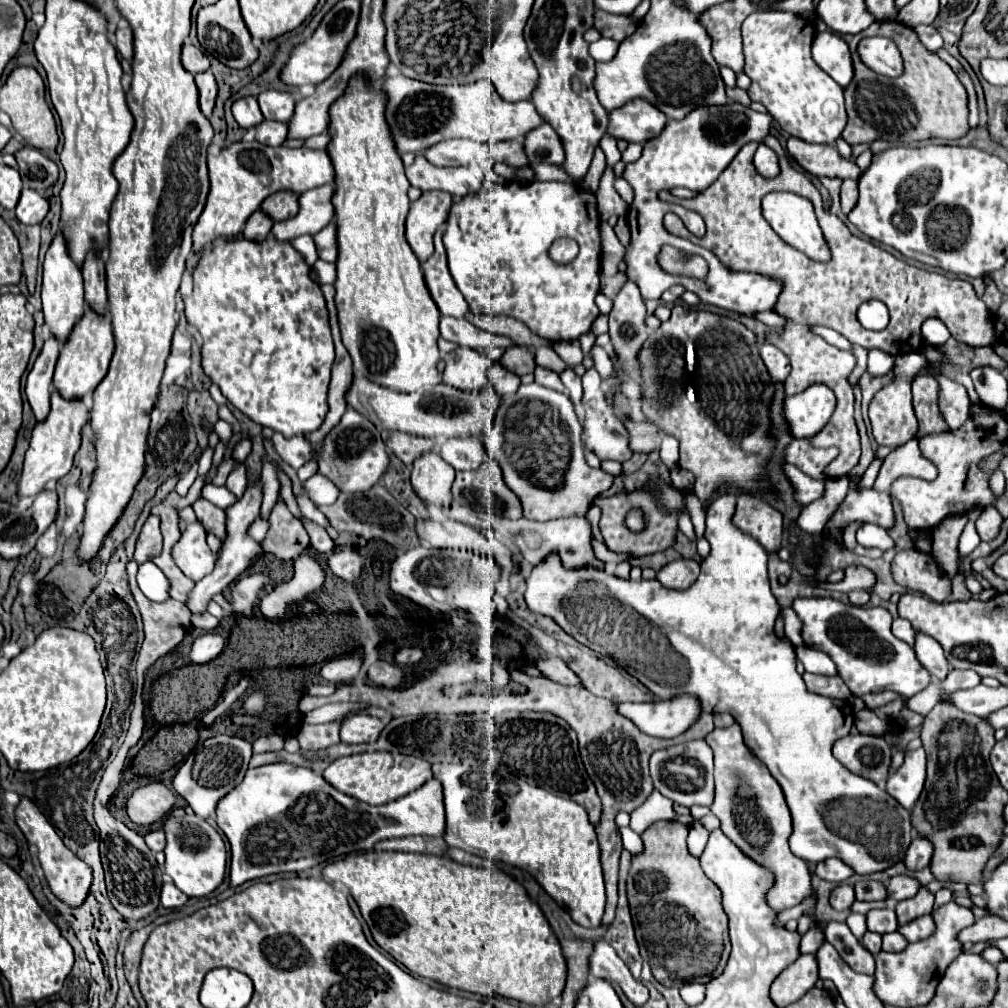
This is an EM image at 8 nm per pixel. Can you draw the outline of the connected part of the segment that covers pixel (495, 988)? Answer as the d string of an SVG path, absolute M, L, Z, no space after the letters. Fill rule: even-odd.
M368 850L328 864L322 876L332 882L338 880L350 890L376 944L416 976L474 994L514 998L532 1006L544 1004L548 990L550 1000L562 994L566 960L548 920L526 890L498 868L464 866L434 854Z

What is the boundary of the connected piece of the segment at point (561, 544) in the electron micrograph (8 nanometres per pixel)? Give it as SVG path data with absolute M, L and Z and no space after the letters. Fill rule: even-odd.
M452 506L448 510L448 518L454 518L462 524L468 524L472 528L492 528L496 538L506 544L508 548L520 550L522 558L526 562L540 564L540 560L546 560L546 556L550 554L558 554L562 564L566 564L566 568L606 568L606 564L602 560L598 560L594 556L594 548L592 548L592 526L586 518L566 518L566 520L550 520L550 522L534 522L534 520L506 520L500 516L492 516L490 512L476 512L472 508L464 508L464 506Z

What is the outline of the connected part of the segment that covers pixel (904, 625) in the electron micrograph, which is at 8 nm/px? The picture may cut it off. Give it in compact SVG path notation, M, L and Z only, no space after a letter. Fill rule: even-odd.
M896 618L894 624L892 624L892 632L894 632L896 638L900 638L900 640L904 640L906 644L914 646L914 636L916 636L916 632L914 632L914 628L910 626L908 620L904 620L904 618Z

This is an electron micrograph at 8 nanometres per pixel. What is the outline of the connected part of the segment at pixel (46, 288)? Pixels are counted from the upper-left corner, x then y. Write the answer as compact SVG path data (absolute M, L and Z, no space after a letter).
M58 230L58 234L54 236L46 258L44 258L44 280L42 280L42 310L44 310L44 318L46 318L46 326L48 330L60 340L64 342L72 330L72 326L76 324L76 320L84 314L84 280L82 280L82 270L78 264L74 264L74 260L70 258L68 252L68 240L64 236L62 230Z

